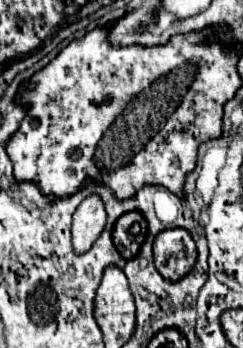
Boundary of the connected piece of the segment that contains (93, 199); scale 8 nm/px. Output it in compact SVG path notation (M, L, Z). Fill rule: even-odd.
M97 195L87 197L73 213L73 251L77 255L89 251L105 229L105 207Z

